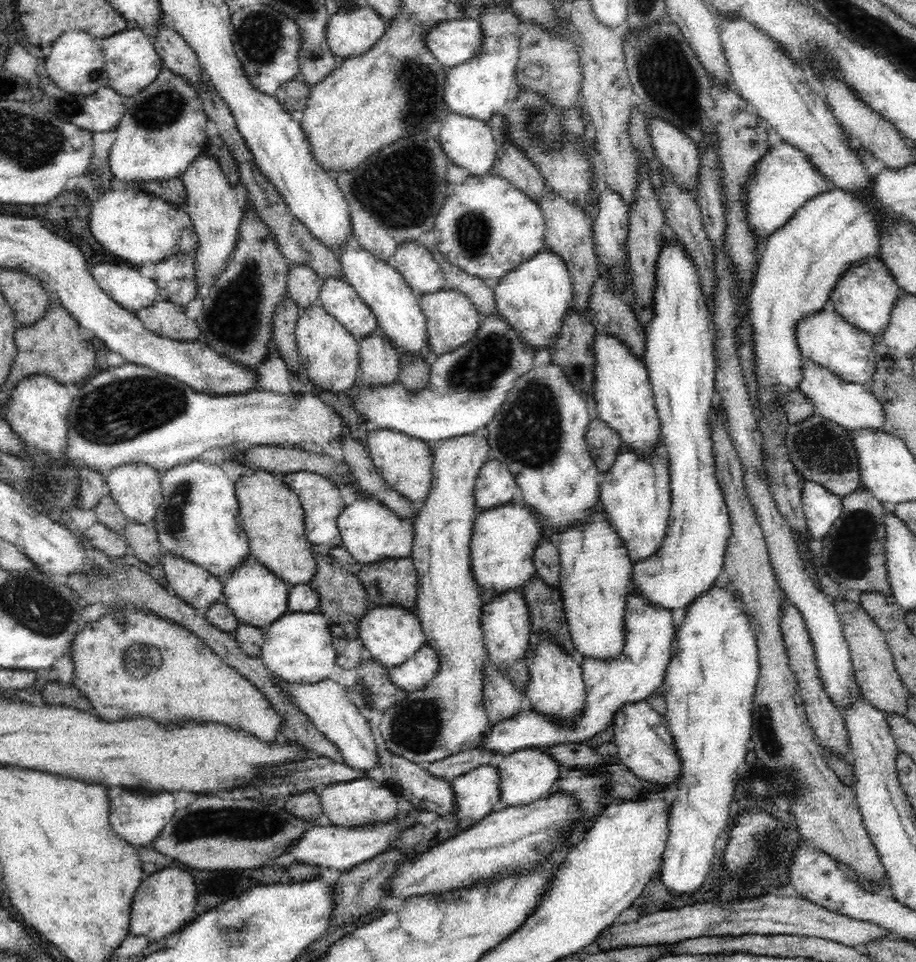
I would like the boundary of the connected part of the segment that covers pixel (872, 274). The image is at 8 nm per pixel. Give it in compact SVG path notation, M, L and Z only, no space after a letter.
M866 256L864 261L858 261L842 274L829 300L832 301L834 311L843 316L848 324L874 338L881 336L888 327L890 312L899 300L898 292L900 287L888 271L888 266L879 256Z

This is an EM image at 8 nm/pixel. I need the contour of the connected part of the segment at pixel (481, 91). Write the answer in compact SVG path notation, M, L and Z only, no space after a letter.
M492 5L479 14L479 23L483 27L483 43L477 55L471 60L448 70L444 84L444 102L449 111L456 115L473 117L488 122L504 104L516 96L517 65L519 64L518 24L520 18L511 7Z

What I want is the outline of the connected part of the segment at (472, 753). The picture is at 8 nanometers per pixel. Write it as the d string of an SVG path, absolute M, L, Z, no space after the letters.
M629 591L629 597L624 613L625 620L625 643L623 651L620 651L619 657L615 659L594 659L583 658L583 679L585 684L584 708L577 713L572 720L559 720L559 717L546 716L542 712L536 712L535 709L520 710L516 716L510 716L508 720L497 721L488 729L491 730L488 736L488 743L483 746L484 740L479 749L467 749L453 756L445 757L443 760L434 761L433 764L426 765L429 774L441 780L451 782L458 776L471 772L480 765L495 765L496 758L500 755L508 755L518 750L531 747L548 747L548 753L556 758L556 763L562 765L562 769L592 769L593 765L612 765L611 791L608 791L608 805L616 804L619 800L638 800L647 795L646 785L640 782L638 776L634 775L628 767L619 764L613 764L612 758L603 758L597 754L591 745L595 738L608 734L611 724L615 719L616 711L626 703L641 704L648 696L652 695L657 689L661 688L666 676L669 660L672 658L675 634L677 627L674 626L672 612L666 608L652 606L652 603L644 602L636 591Z

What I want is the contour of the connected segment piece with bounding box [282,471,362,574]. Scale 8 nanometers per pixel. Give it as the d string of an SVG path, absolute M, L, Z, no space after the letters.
M293 472L283 475L282 481L298 495L305 514L305 535L310 543L318 550L325 551L329 556L338 561L340 566L349 572L358 573L362 564L351 556L346 548L341 546L341 534L337 525L340 512L346 508L346 503L340 495L340 490L334 483L325 479L321 474L313 472Z

